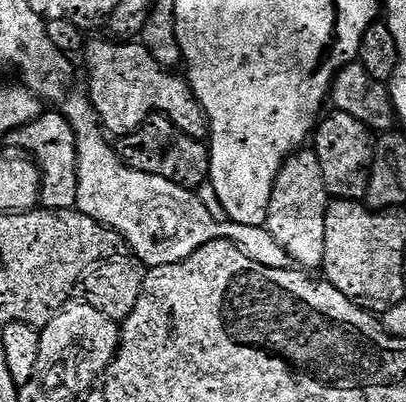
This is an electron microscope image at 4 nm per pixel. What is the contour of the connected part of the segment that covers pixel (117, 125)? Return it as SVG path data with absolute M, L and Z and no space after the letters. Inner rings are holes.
M95 41L86 46L87 89L95 116L112 138L118 139L138 129L148 117L162 115L185 135L206 142L209 137L207 116L182 76L162 69L142 43ZM179 76L179 77L175 77ZM108 129L108 130L107 130ZM111 133L112 134L111 134Z

